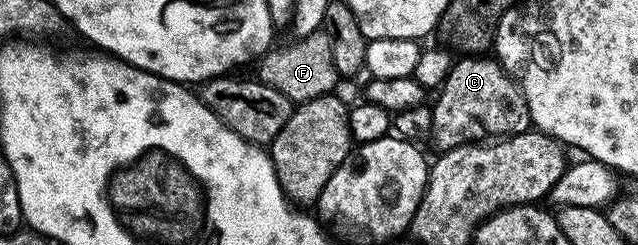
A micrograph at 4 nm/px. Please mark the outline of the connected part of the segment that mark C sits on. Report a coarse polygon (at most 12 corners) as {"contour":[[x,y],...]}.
{"contour":[[462,55],[432,101],[445,151],[525,133],[528,103],[490,55]]}

